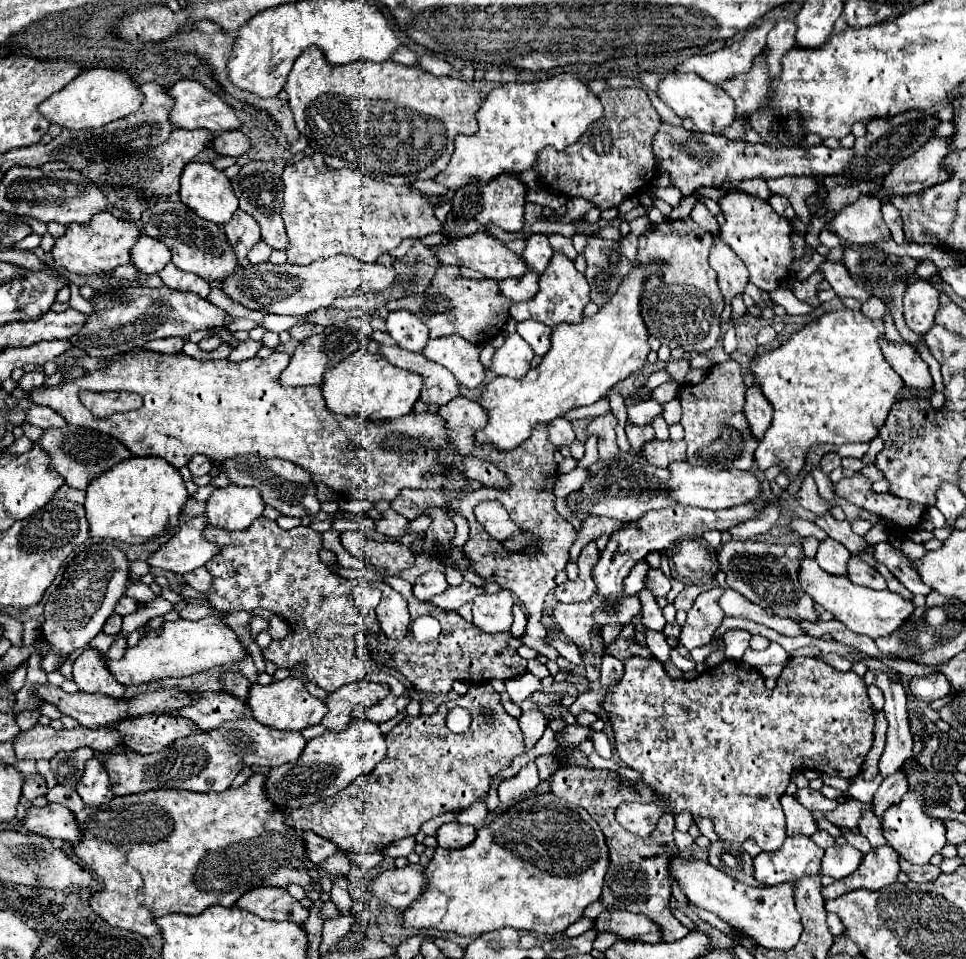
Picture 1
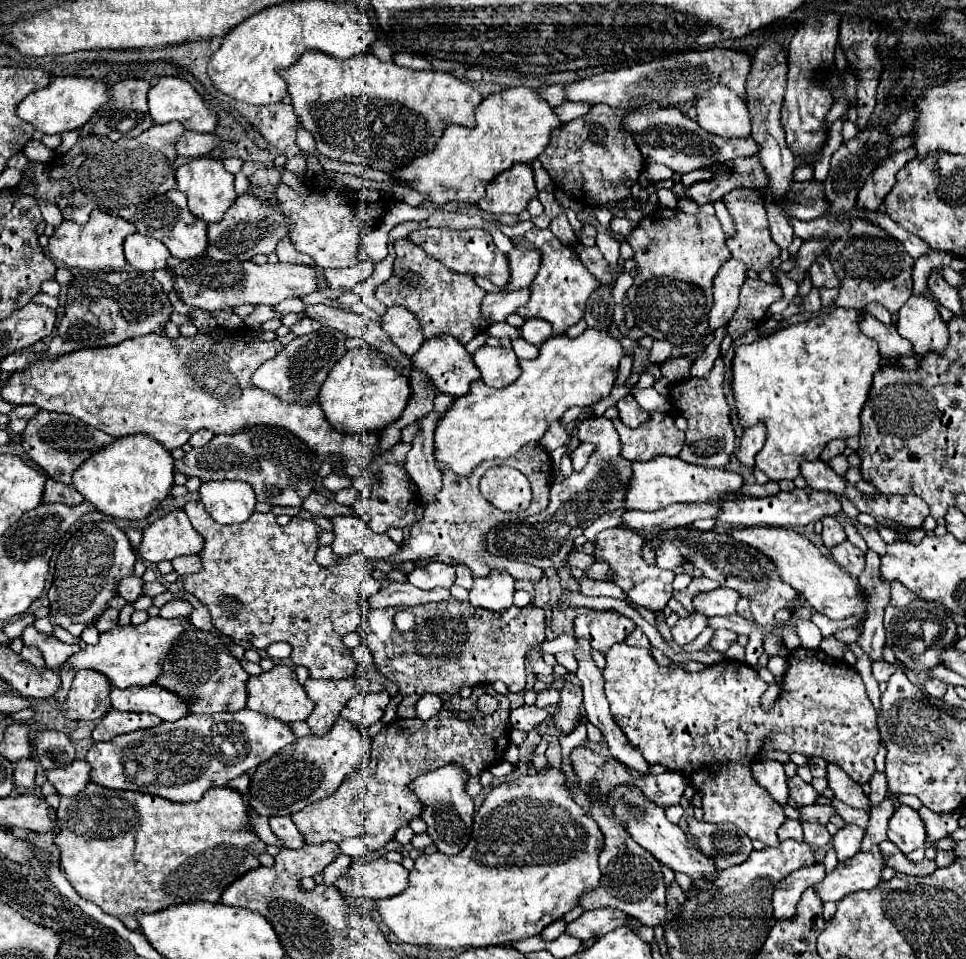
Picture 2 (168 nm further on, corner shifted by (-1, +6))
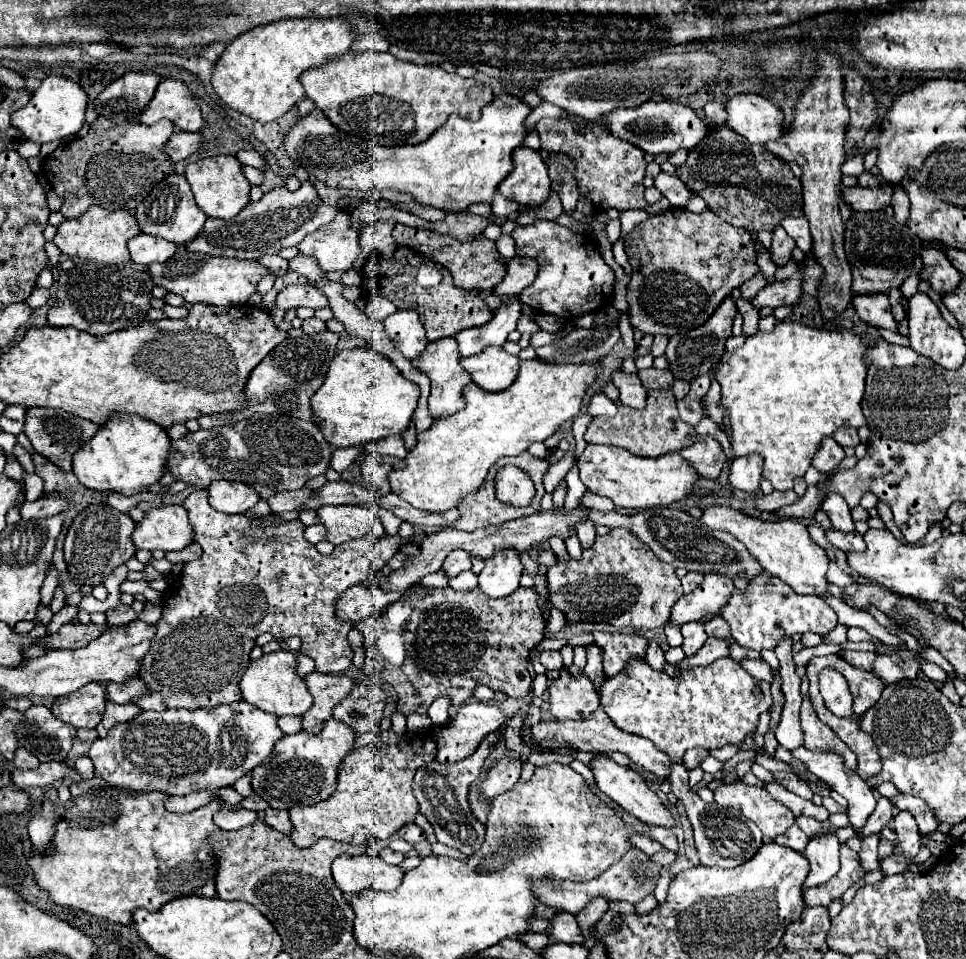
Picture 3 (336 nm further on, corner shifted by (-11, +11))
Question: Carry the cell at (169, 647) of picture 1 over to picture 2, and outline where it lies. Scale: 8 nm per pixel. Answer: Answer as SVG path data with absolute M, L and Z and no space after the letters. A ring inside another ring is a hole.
M150 617L142 625L128 625L116 627L100 635L98 645L86 645L76 655L72 655L64 665L72 665L74 671L78 669L94 669L104 673L110 683L118 689L128 689L136 685L154 685L158 681L158 673L162 673L162 661L170 653L170 645L182 637L186 631L198 631L190 619L164 619L164 617Z

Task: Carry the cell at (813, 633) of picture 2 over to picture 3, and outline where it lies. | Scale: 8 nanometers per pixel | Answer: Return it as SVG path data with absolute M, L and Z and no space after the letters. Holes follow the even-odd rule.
M762 572L756 576L756 580L750 580L746 590L734 590L728 598L728 604L720 608L720 616L730 624L732 638L752 650L774 650L782 638L814 632L814 634L826 634L834 630L838 624L834 610L820 598L820 596L800 596L792 602L792 596L796 594L788 584L784 584L780 578L774 578L770 572Z

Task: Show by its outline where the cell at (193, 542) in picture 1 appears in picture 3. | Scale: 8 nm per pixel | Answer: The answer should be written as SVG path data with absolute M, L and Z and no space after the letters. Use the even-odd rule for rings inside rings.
M184 506L150 510L134 528L132 542L144 550L182 550L192 542L192 526Z

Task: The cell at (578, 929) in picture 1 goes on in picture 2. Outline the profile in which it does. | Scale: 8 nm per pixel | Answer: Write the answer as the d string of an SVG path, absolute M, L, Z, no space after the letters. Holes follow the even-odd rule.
M558 919L558 921L554 921L552 925L548 925L544 931L542 931L542 937L544 939L556 939L556 937L560 937L562 933L564 933L564 929L566 929L566 921L564 919Z

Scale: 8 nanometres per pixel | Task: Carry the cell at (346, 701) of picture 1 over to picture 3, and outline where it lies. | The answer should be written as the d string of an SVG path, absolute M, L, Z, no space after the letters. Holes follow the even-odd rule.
M312 672L304 676L304 682L314 702L312 702L312 708L302 714L302 728L306 732L318 734L322 730L324 720L332 716L332 708L342 698L348 696L354 682L340 674L320 674L320 672Z

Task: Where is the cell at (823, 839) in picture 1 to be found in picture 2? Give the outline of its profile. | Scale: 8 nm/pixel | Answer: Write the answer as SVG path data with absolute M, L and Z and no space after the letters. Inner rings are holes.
M802 823L802 827L804 827L804 841L808 845L816 847L816 849L822 849L822 847L826 847L832 841L832 837L830 837L830 833L828 833L828 829L824 825Z

